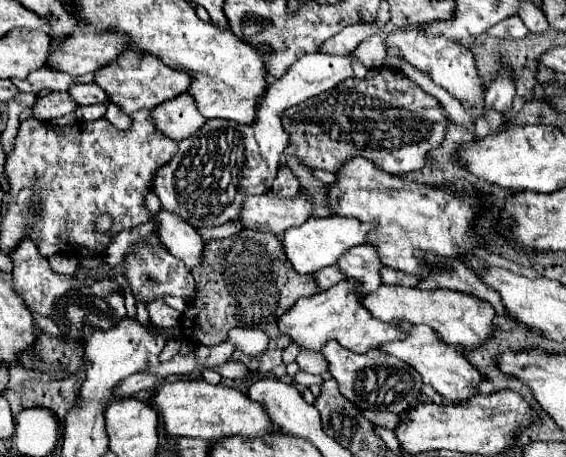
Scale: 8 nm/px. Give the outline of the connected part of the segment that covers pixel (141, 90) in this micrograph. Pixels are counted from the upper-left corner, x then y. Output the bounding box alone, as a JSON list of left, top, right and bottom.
[96,49,192,115]

